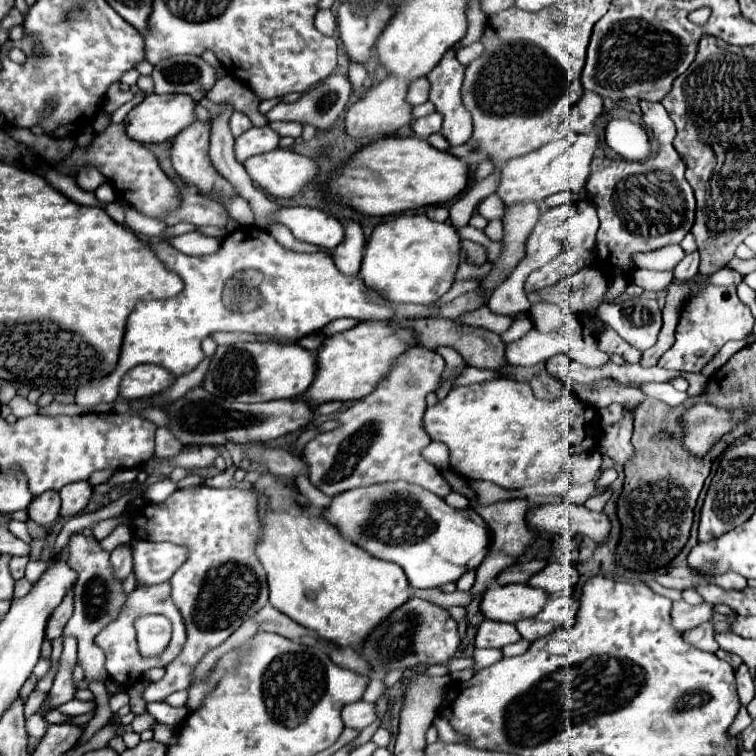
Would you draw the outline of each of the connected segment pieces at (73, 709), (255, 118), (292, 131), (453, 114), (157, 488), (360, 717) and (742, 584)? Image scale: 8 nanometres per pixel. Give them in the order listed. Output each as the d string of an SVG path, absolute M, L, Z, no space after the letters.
M70 700L66 704L62 704L58 710L64 712L64 714L70 714L70 716L80 716L80 714L86 714L86 712L94 712L96 704L90 700L90 702L82 702L82 700Z
M222 76L214 88L206 94L206 98L210 102L228 102L234 106L234 110L246 114L254 126L264 126L266 118L258 112L258 104L260 100L254 96L254 92L250 92L250 88L246 88L246 84L234 80L232 76Z
M270 122L270 126L272 126L280 136L298 138L298 136L302 134L302 124L298 124L298 122Z
M448 50L426 78L430 80L430 102L444 116L442 136L450 146L466 144L472 136L472 120L460 98L464 66L456 60L456 52Z
M168 478L160 480L160 482L154 482L146 492L144 492L144 500L150 502L150 504L160 504L164 502L170 494L176 492L176 484L170 482Z
M352 702L342 708L344 726L356 728L356 730L362 730L364 726L372 724L374 718L376 718L374 704L368 704L368 702Z
M736 572L732 574L722 574L722 576L716 576L714 580L708 580L708 582L714 582L714 584L718 584L718 586L722 586L724 590L744 590L746 586L748 586L748 582L746 582L746 578L742 578L742 576L738 576Z

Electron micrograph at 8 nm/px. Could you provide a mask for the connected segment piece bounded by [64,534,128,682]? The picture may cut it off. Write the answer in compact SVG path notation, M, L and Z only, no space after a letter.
M72 534L68 546L70 546L68 562L78 572L78 580L74 584L74 614L68 620L64 634L74 636L78 640L78 664L84 670L84 680L86 682L102 682L102 680L106 680L105 654L94 643L94 636L118 618L118 614L124 610L128 594L124 592L122 582L114 576L114 568L110 564L110 554L104 552L96 540L86 538L84 534Z

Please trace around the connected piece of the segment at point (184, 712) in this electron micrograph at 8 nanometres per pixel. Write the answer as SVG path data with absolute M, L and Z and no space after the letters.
M166 702L147 703L146 710L148 710L158 722L162 722L162 724L170 724L170 726L180 724L189 713L186 706L173 707Z

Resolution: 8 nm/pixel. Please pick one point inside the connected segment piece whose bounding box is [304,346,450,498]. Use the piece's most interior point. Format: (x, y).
(377, 439)

